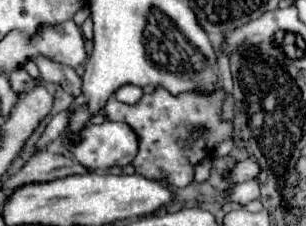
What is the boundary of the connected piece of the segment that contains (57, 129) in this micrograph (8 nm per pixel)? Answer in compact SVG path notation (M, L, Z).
M63 110L63 112L55 114L55 116L51 118L49 126L45 128L45 132L41 134L37 146L39 146L39 148L45 148L45 146L49 146L53 140L57 140L57 138L63 134L63 130L67 128L69 120L71 120L71 112L69 112L69 110Z

